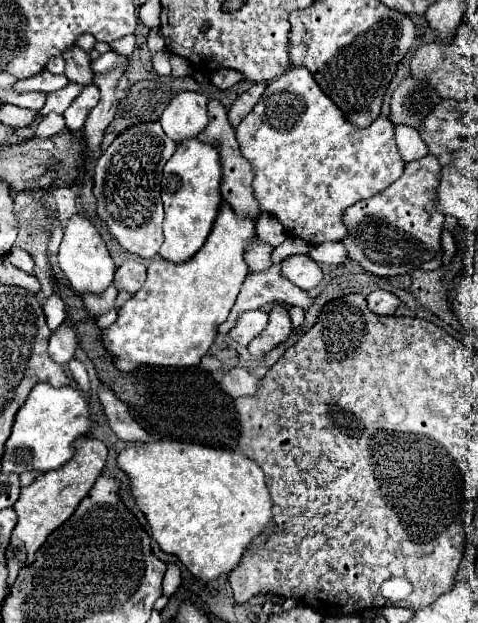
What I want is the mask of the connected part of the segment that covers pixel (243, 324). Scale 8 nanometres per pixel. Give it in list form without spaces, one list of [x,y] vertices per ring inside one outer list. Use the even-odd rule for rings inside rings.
[[[247,310],[237,316],[237,324],[229,330],[229,338],[239,342],[241,346],[247,346],[255,334],[259,334],[267,326],[267,314],[263,310]]]

